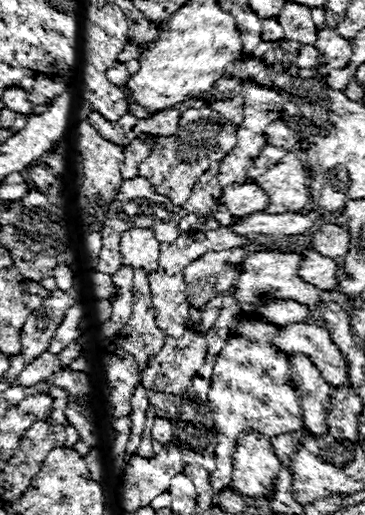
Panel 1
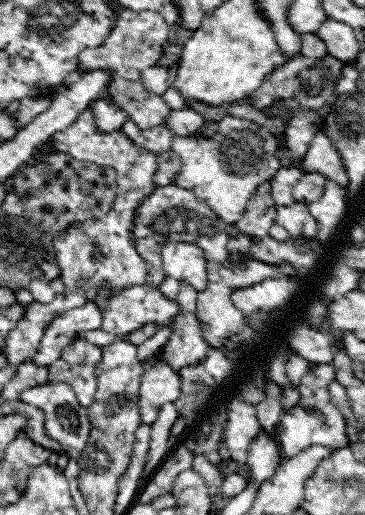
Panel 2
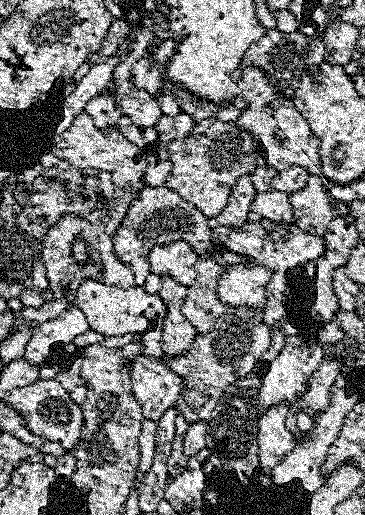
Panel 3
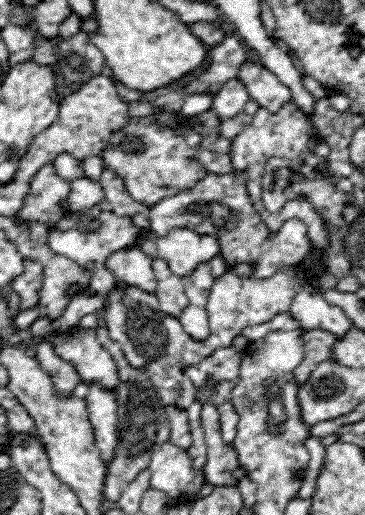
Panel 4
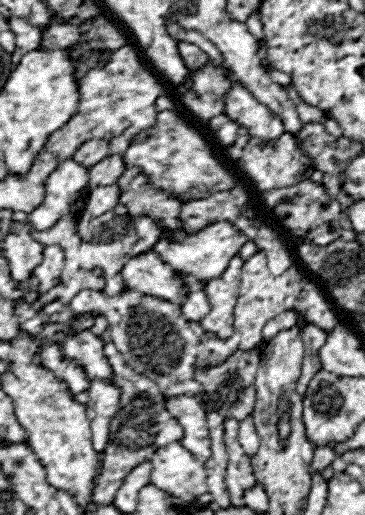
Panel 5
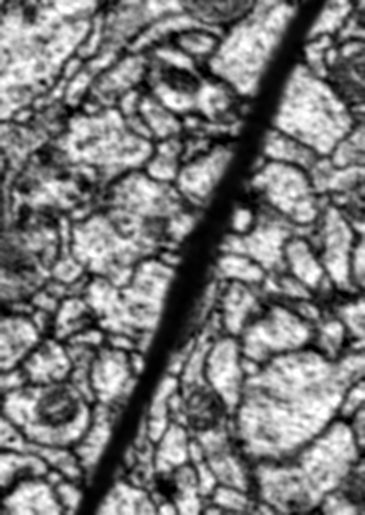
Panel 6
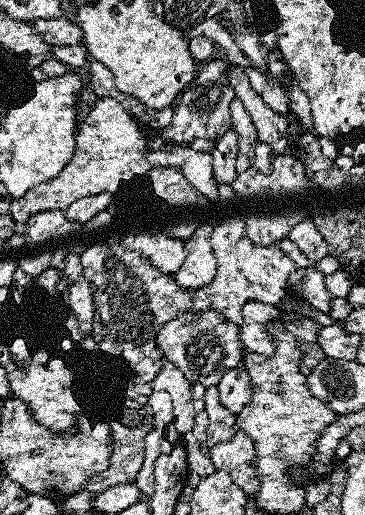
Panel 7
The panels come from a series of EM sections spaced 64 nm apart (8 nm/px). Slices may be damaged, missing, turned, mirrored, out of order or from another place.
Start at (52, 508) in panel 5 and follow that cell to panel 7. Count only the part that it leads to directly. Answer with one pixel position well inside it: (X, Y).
(45, 463)

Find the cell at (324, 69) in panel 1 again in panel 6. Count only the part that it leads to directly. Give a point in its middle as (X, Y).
(314, 53)

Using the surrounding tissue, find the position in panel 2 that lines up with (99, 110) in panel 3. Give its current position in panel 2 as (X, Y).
(101, 109)

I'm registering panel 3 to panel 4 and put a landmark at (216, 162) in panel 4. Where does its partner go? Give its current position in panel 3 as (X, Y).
(154, 173)

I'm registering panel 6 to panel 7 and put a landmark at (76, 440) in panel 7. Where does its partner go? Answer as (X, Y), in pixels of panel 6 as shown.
(265, 445)

